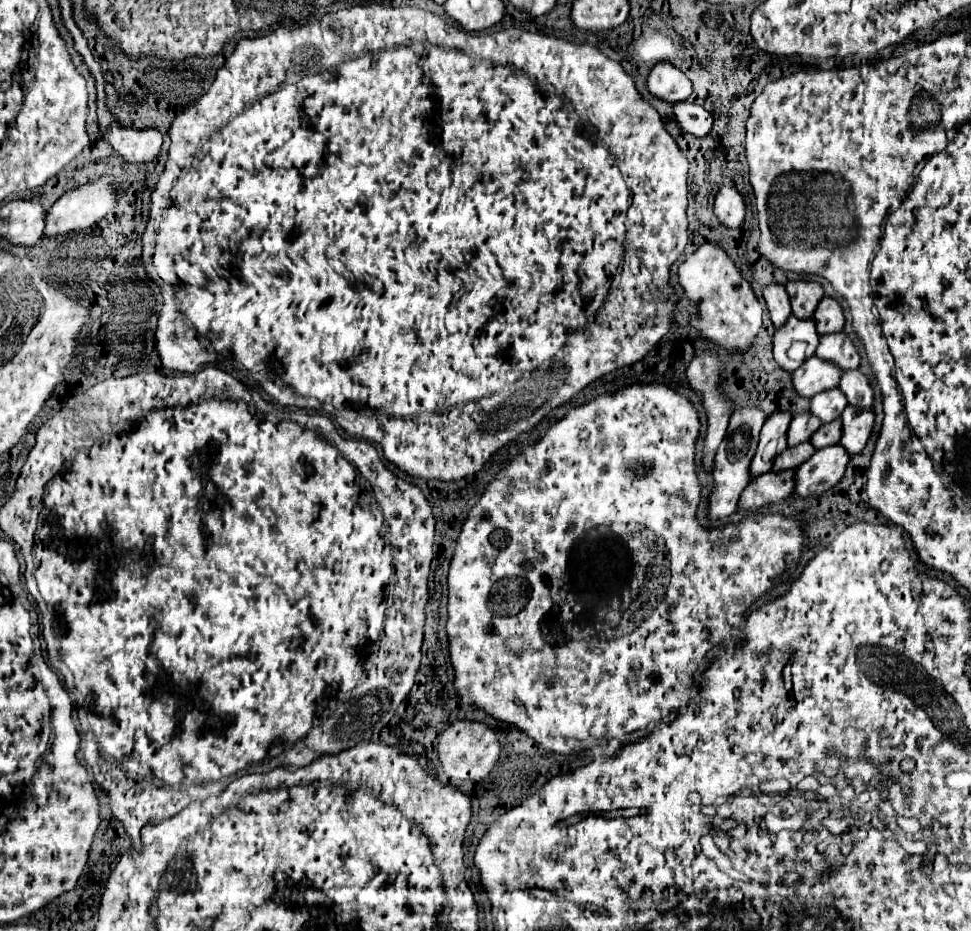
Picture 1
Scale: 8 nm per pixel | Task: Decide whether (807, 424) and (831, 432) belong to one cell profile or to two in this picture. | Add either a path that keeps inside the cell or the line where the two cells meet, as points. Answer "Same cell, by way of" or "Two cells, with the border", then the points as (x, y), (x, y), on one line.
Two cells, with the border (809, 441), (811, 439), (811, 436), (821, 427), (822, 423)

